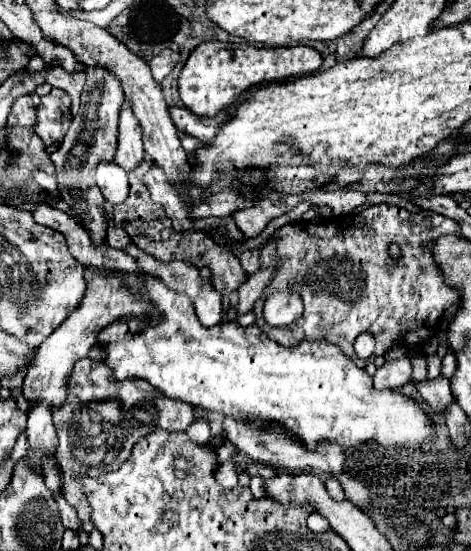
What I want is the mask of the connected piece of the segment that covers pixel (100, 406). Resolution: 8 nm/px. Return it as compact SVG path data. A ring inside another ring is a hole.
M77 360L71 376L67 378L67 398L61 408L53 410L53 426L59 438L55 458L65 474L61 492L65 500L77 510L79 522L85 524L91 520L91 512L83 500L83 490L79 488L81 476L97 478L101 474L115 472L125 460L129 460L133 446L143 436L159 428L169 432L185 430L199 418L201 416L195 414L191 404L167 398L143 380L117 382L111 380L111 372L107 372L107 368L103 368L103 364L97 360Z

